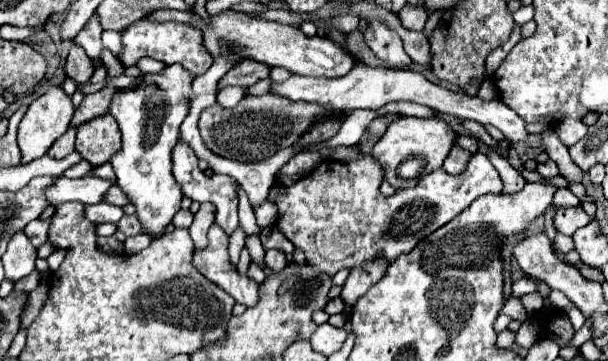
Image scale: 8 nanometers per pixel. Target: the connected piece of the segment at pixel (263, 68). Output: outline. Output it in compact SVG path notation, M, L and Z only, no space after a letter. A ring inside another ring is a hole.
M242 59L236 67L232 67L220 81L218 81L218 89L224 89L228 85L236 85L236 87L248 87L254 85L260 79L268 79L270 75L270 67L264 63L258 63L254 59Z

